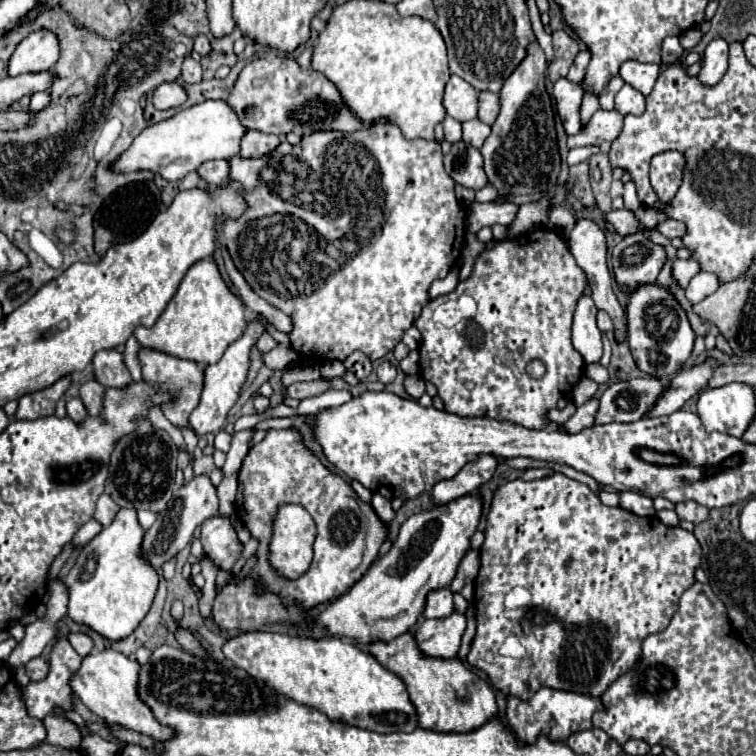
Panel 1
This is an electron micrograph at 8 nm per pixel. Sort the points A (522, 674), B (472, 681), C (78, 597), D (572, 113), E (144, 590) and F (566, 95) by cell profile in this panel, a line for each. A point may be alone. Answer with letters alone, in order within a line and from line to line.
A
B
C E
D F

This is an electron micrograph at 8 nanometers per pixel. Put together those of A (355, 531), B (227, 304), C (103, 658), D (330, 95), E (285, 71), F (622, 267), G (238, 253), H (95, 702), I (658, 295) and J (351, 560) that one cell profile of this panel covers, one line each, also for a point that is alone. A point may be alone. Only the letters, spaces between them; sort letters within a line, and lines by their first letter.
A J
B
C H
D E
F
G
I

